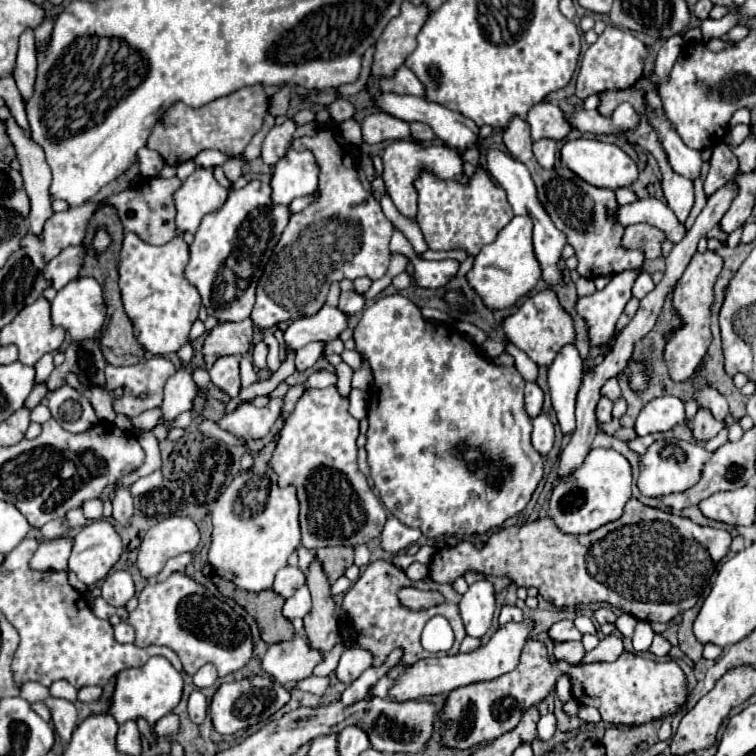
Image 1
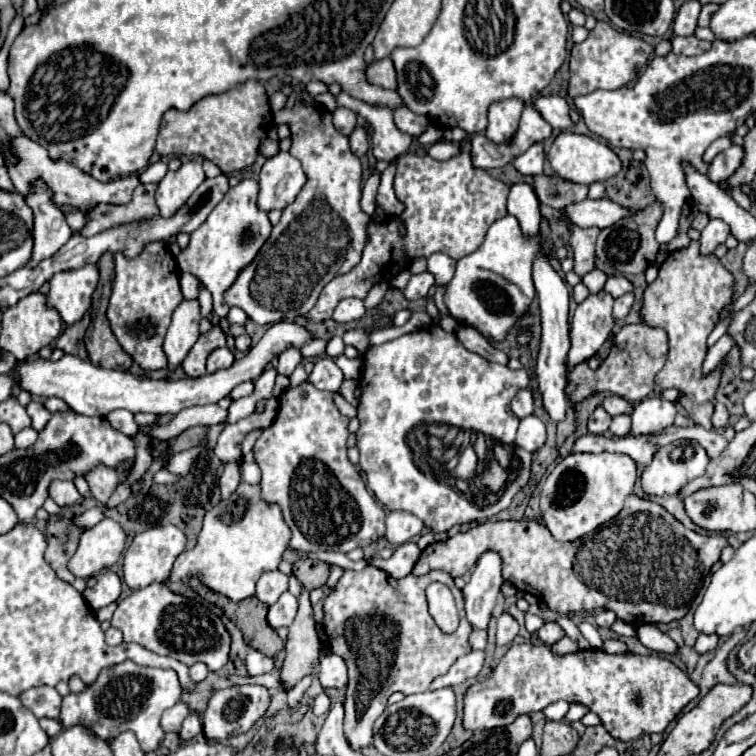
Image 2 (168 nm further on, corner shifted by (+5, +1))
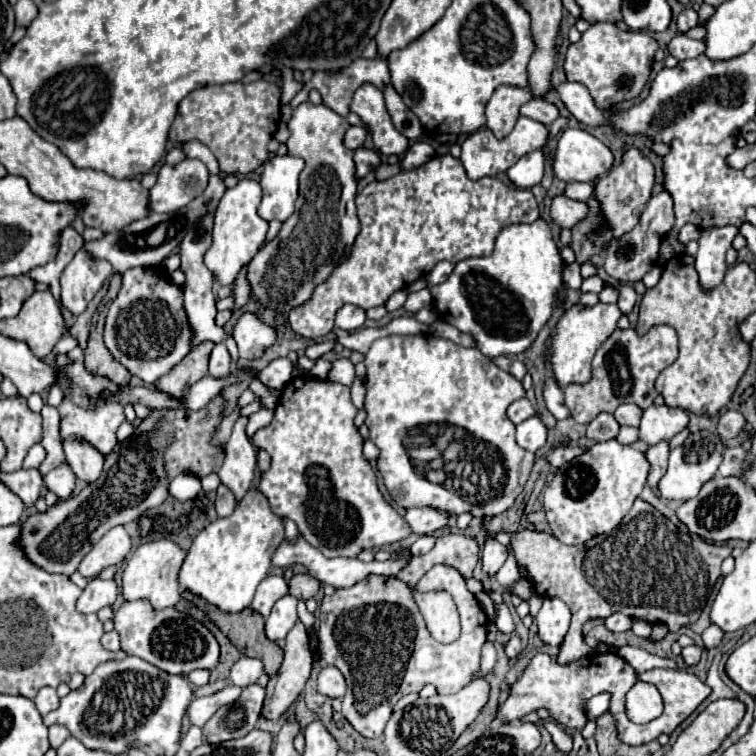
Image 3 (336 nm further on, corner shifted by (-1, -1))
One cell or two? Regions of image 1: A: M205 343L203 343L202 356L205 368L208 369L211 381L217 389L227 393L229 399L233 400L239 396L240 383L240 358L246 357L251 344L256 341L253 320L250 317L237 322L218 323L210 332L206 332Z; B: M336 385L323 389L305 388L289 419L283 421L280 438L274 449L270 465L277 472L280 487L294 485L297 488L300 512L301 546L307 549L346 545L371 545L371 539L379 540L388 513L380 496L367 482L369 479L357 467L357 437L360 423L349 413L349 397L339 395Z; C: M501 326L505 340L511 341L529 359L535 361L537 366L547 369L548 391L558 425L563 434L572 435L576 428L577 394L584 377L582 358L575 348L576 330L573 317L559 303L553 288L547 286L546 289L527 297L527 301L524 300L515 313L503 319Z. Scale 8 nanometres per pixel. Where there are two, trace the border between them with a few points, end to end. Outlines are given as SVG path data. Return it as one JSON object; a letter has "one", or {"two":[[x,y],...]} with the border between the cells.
{"A":{"two":[[240,357],[233,354],[223,355],[210,369]]},"B":"one","C":{"two":[[574,345],[567,343],[556,354],[556,357],[547,369]]}}

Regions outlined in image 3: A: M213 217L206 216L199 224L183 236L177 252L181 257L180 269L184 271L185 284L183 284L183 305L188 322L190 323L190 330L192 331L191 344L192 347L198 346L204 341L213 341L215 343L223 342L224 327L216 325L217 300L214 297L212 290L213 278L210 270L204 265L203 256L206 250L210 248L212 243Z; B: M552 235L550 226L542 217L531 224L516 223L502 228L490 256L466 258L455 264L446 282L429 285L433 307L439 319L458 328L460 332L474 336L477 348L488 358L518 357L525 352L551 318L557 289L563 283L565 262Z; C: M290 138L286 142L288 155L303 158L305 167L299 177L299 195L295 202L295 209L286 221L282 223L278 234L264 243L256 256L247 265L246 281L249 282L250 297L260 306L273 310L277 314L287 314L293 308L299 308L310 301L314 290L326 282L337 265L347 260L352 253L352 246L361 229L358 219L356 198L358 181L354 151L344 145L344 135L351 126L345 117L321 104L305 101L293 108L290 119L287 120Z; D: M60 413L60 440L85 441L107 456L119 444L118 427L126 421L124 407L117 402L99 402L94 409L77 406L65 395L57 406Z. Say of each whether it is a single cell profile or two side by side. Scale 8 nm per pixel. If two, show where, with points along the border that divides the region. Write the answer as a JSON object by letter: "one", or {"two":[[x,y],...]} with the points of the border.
{"A":"one","B":"one","C":"one","D":"one"}

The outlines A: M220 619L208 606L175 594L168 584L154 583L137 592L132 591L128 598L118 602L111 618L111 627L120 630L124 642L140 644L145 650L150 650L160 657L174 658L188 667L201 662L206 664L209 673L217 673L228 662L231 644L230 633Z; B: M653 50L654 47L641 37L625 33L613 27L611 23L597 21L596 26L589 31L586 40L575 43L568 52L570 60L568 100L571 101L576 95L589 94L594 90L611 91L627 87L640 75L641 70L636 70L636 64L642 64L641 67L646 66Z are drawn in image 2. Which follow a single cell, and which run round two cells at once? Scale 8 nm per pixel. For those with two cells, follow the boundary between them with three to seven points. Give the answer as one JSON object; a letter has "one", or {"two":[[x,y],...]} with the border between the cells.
{"A":"one","B":"one"}

